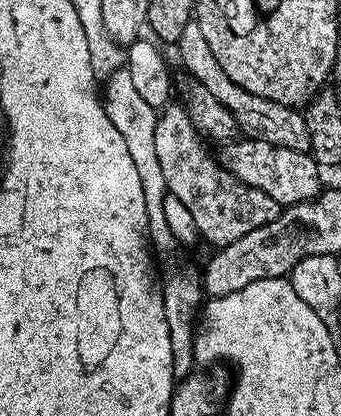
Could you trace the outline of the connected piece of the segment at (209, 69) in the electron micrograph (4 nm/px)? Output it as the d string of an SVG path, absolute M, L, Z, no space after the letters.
M193 19L188 22L182 31L182 37L176 44L176 50L185 69L192 75L195 82L204 85L207 91L220 101L224 107L234 115L239 132L248 139L267 141L270 145L282 146L286 149L297 149L299 152L309 152L310 137L306 129L306 121L303 114L293 107L278 105L264 97L254 93L246 93L241 86L235 85L223 72L222 67L214 61L214 55L202 37L202 29L198 28Z

